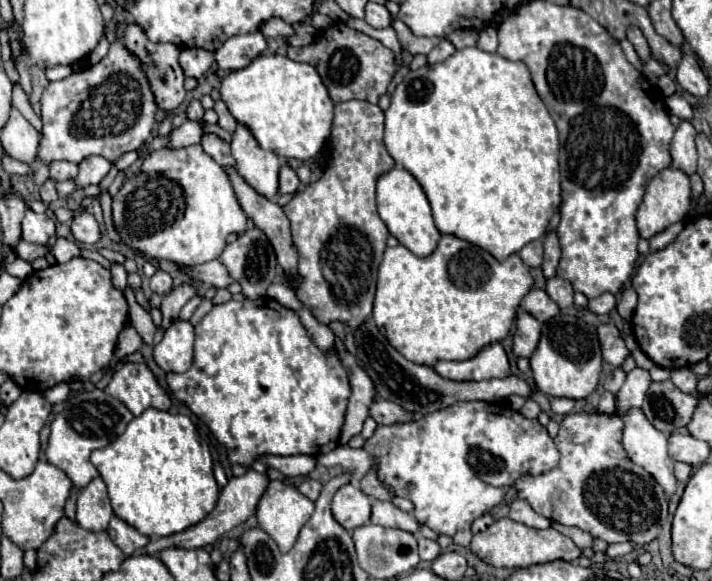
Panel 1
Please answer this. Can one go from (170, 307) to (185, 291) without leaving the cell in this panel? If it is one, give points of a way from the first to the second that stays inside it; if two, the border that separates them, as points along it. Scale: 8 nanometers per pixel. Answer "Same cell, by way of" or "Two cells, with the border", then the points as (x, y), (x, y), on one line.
Same cell, by way of (174, 296)

